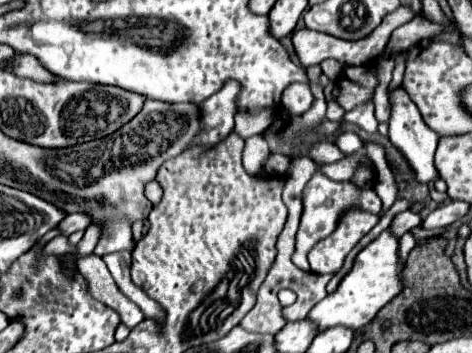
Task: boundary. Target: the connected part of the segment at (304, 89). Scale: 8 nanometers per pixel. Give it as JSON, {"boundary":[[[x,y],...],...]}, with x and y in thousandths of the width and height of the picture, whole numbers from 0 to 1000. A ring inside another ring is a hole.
{"boundary":[[[646,232],[612,238],[595,266],[595,300],[621,329],[638,329],[659,306],[659,295],[663,295],[663,266],[655,255],[655,238]]]}

